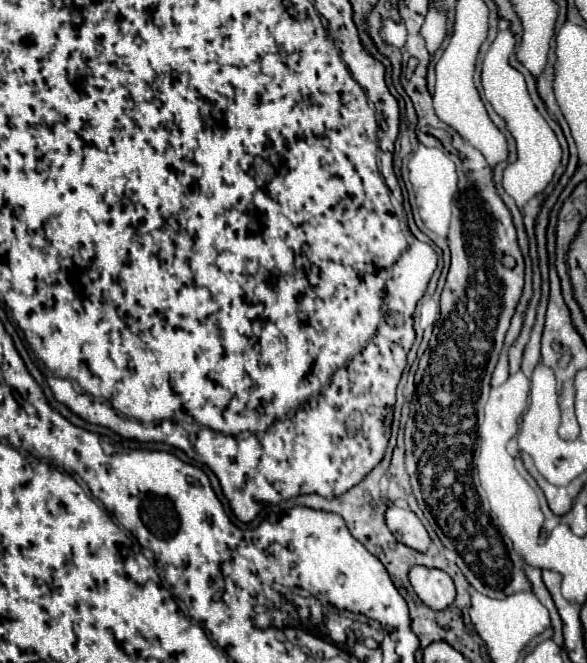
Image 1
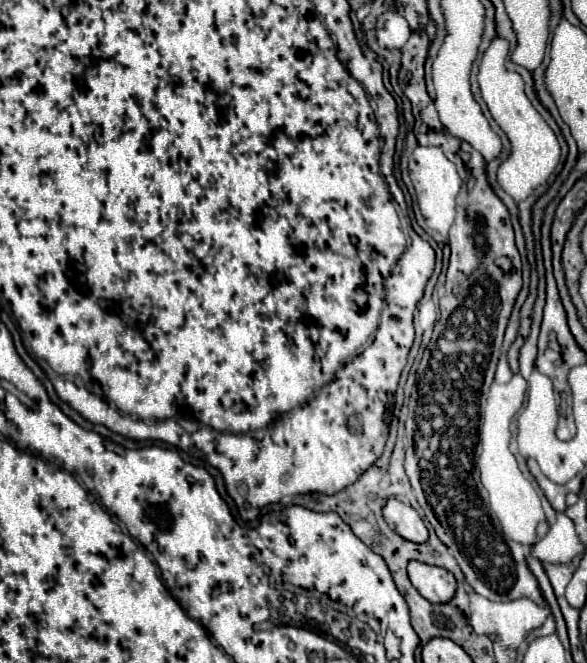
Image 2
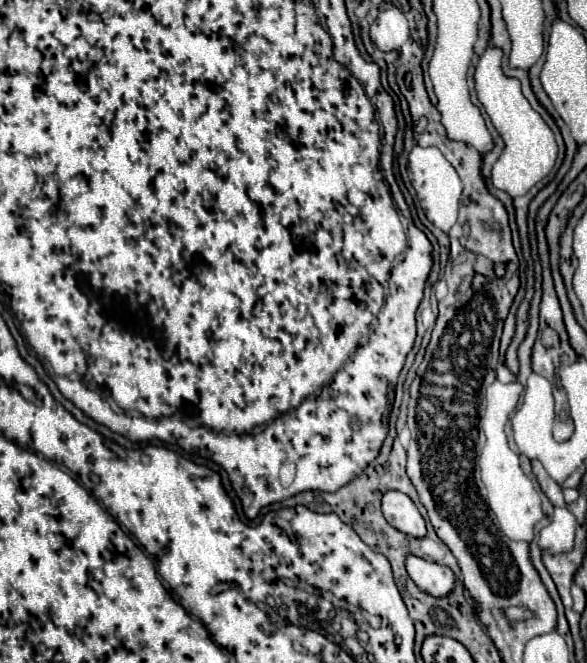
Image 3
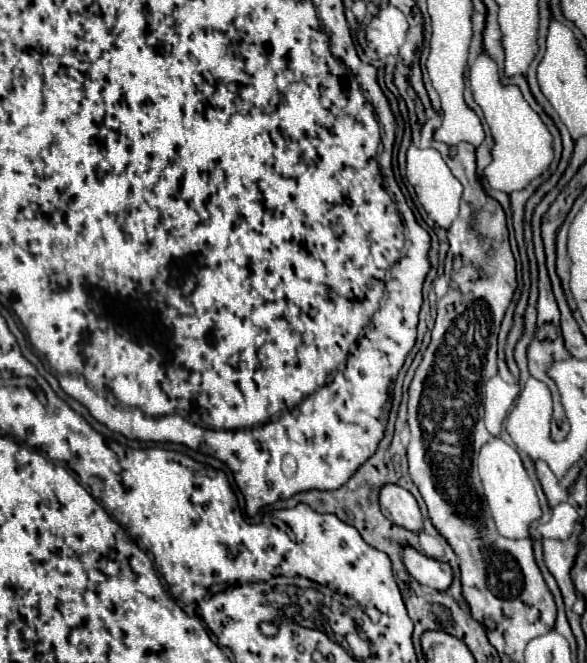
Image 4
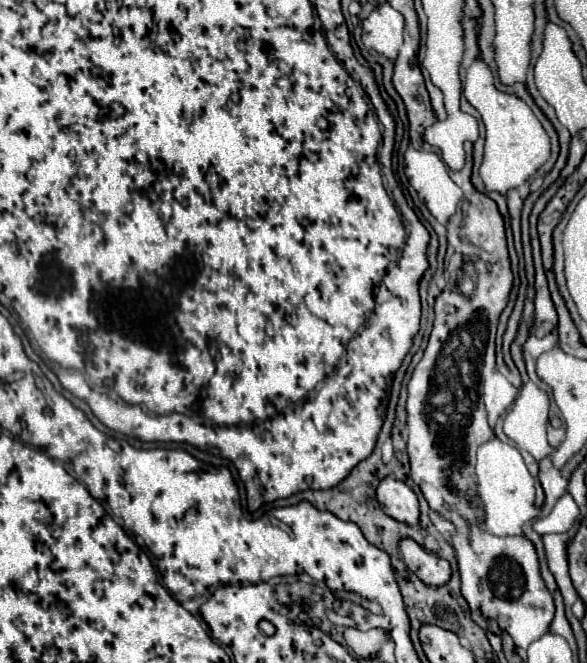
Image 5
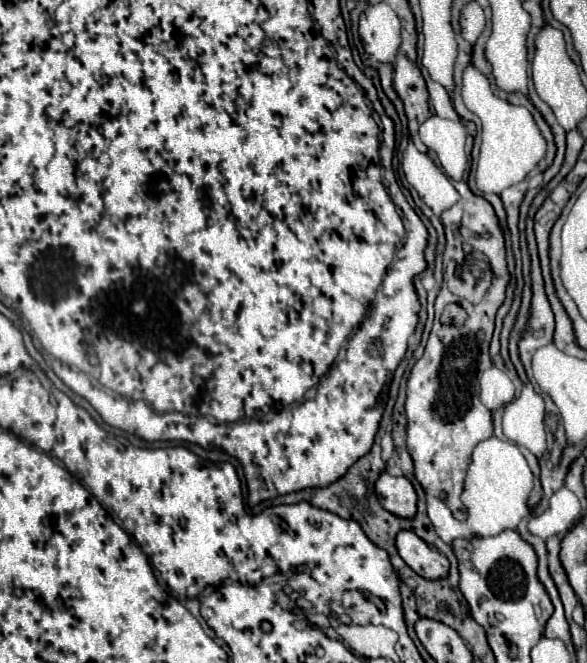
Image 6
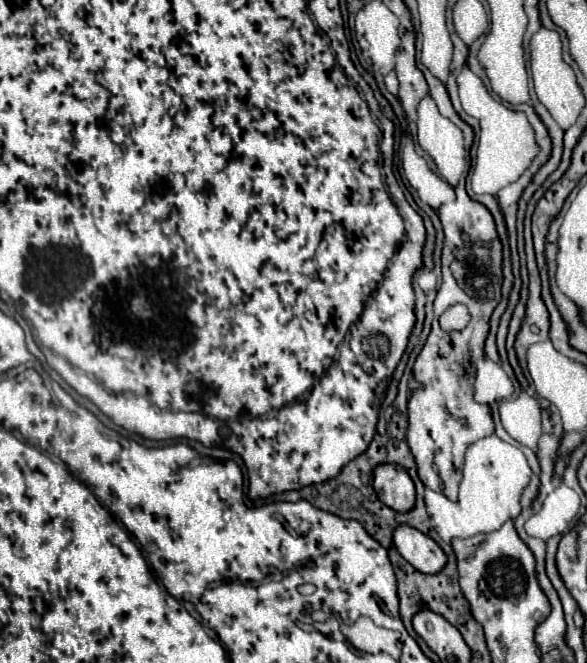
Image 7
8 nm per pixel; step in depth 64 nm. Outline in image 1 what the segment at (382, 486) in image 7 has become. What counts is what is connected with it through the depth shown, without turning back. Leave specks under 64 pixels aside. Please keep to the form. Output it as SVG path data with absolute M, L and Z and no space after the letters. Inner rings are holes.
M394 504L388 506L386 524L398 542L414 548L416 552L426 554L426 550L430 546L430 536L412 510L404 510Z

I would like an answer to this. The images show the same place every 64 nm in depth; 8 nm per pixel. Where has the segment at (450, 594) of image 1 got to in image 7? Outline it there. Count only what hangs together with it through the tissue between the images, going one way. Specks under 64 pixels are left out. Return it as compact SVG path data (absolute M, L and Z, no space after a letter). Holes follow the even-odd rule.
M412 526L396 528L394 546L402 558L422 574L438 574L446 566L446 554L442 548Z

